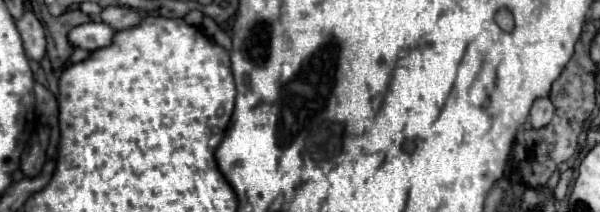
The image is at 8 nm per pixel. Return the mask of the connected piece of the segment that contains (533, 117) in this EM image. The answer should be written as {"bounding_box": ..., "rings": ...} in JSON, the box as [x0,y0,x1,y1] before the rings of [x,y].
{"bounding_box":[530,98,554,128],"rings":[[[540,98],[534,102],[534,106],[530,110],[530,124],[534,128],[544,128],[552,120],[552,114],[554,114],[552,102],[548,98]]]}

